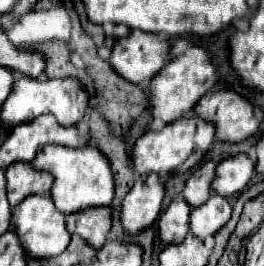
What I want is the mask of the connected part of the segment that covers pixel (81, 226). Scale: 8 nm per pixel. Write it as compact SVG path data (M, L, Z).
M91 207L67 217L67 231L71 231L71 235L79 235L87 245L97 249L105 245L109 229L111 229L109 207Z

